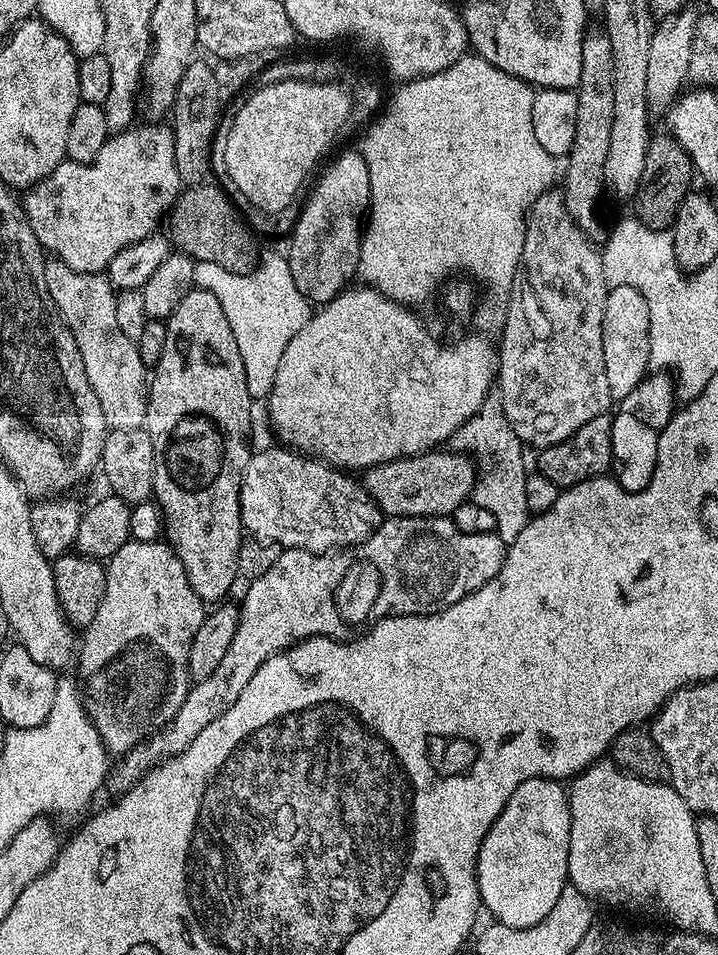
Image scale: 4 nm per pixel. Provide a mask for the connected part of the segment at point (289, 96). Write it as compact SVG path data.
M312 80L278 81L260 84L257 92L249 91L243 97L244 105L231 113L232 125L222 153L224 168L232 179L231 187L240 191L258 210L276 212L290 206L297 199L304 176L312 172L312 167L324 156L324 151L336 140L340 127L348 124L352 100L347 87L339 88L339 83Z

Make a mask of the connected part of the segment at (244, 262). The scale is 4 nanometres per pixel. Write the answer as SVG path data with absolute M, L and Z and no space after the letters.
M205 182L203 184L189 185L176 197L175 203L168 212L168 223L170 222L169 239L177 251L184 252L195 261L213 262L224 270L230 270L231 273L248 273L254 267L253 233L243 220L229 193L226 190L224 192L220 187L212 183Z

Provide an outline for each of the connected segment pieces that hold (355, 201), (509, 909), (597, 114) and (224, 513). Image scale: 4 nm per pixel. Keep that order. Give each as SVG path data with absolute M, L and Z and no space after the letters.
M356 151L342 153L323 172L306 204L301 205L286 255L298 292L311 303L328 304L359 271L364 217L370 203L369 168L363 153Z
M539 776L538 778L526 778L526 782L522 782L522 786L518 786L518 790L514 790L514 794L510 794L510 802L506 802L506 806L502 810L502 814L498 814L498 818L490 826L490 830L486 834L486 838L482 842L482 846L478 850L478 858L476 859L476 885L480 891L480 902L483 911L488 911L493 921L498 924L505 924L511 928L529 928L538 922L542 922L542 918L546 918L546 914L550 914L550 910L554 910L554 902L558 902L558 898L562 894L564 888L569 887L568 879L568 859L570 858L570 806L568 805L568 794L565 785L559 780L547 780Z
M603 26L585 27L584 41L582 42L582 74L580 83L574 89L578 98L578 126L574 132L574 146L566 157L566 163L562 168L562 191L566 210L576 220L580 227L593 242L600 242L606 236L606 224L599 220L600 216L600 195L605 195L606 185L604 182L604 171L606 170L606 150L610 150L610 122L614 118L614 54L610 50L610 38L608 31Z
M193 287L192 291L186 294L186 298L182 298L182 302L178 302L174 314L170 314L167 318L166 346L162 346L162 358L158 358L148 385L148 413L144 419L144 428L147 429L150 442L153 443L152 496L162 517L163 535L182 562L182 566L186 570L186 578L190 578L190 586L194 590L194 594L198 594L198 598L205 602L223 601L227 597L224 595L231 590L232 583L238 580L238 550L242 539L240 479L250 455L248 435L252 432L252 407L254 407L254 401L246 386L246 366L242 366L242 354L238 354L238 342L234 342L230 322L226 322L226 314L218 303L218 298L214 298L214 294L210 294L210 290Z

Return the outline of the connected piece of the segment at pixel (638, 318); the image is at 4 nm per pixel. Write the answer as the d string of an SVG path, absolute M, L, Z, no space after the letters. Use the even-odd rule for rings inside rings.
M618 286L608 289L606 310L602 314L602 358L606 362L606 383L610 385L613 401L622 401L646 377L650 368L650 310L646 310L646 298L634 290L634 286Z

